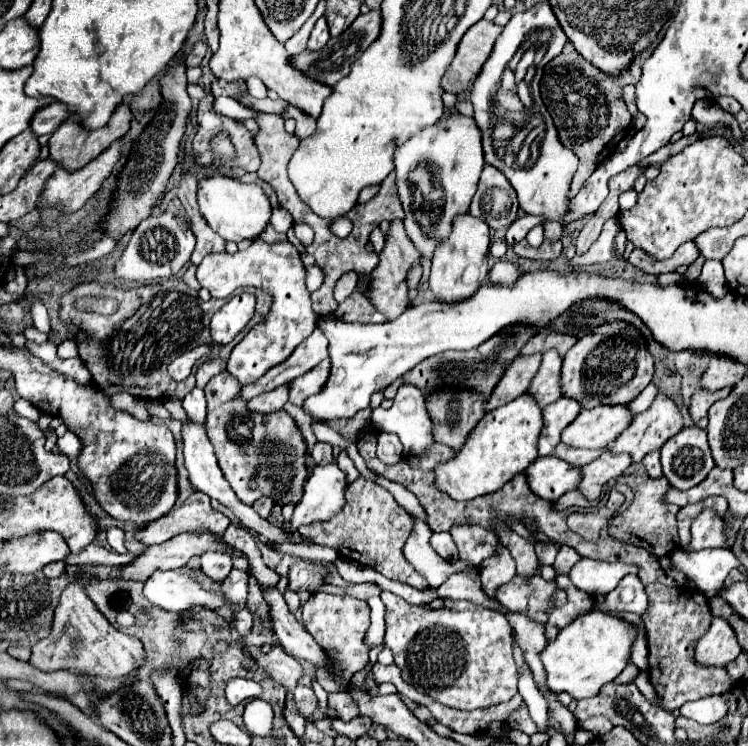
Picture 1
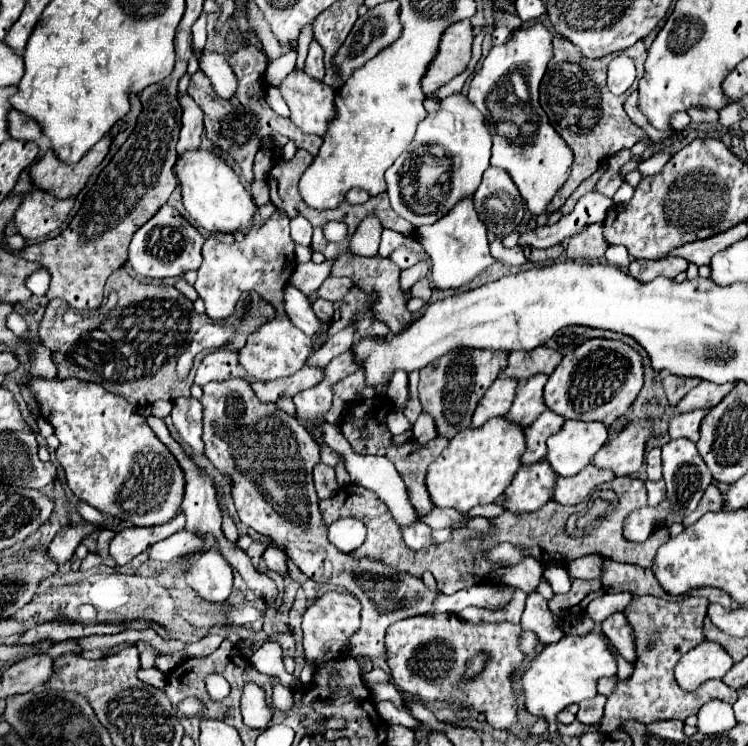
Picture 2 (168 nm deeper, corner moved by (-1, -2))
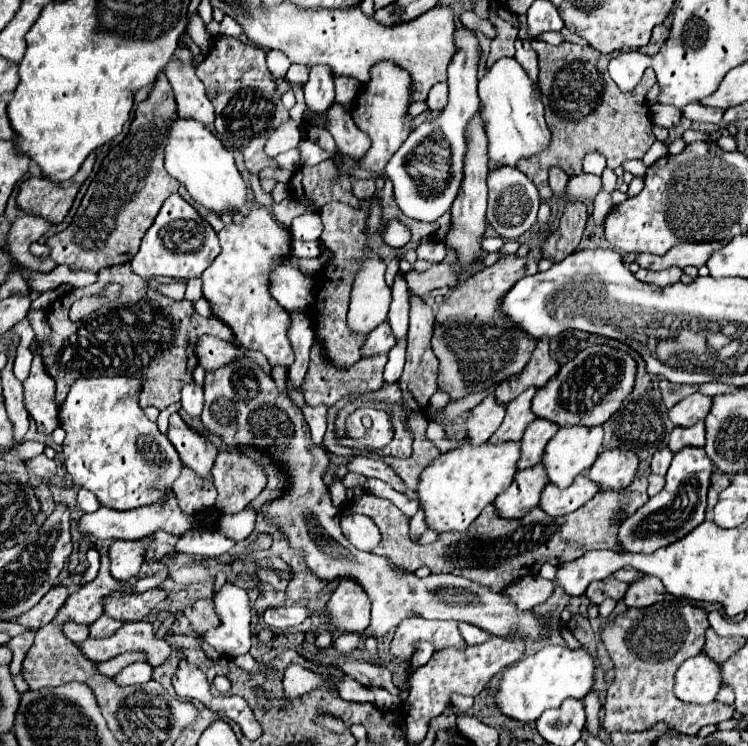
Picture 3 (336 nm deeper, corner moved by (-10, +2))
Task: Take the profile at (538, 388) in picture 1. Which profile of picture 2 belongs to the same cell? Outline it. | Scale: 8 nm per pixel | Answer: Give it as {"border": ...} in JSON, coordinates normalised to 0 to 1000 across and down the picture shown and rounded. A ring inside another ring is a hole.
{"border":[[[710,504],[707,509],[697,512],[691,520],[691,534],[683,544],[683,550],[675,555],[675,560],[697,568],[697,571],[707,571],[713,568],[713,563],[718,563],[718,558],[723,558],[723,552],[729,552],[729,536],[726,536],[726,517],[731,512],[731,504]]]}

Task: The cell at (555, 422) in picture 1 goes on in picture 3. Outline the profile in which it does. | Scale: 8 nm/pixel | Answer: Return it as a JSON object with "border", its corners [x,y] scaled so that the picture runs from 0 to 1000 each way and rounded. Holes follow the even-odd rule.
{"border":[[[717,560],[701,579],[698,590],[695,590],[695,617],[690,622],[693,630],[701,630],[701,627],[711,627],[714,622],[719,622],[725,617],[725,609],[727,609],[727,601],[733,595],[733,590],[746,579],[746,571],[735,568],[733,563],[725,563],[725,560]]]}

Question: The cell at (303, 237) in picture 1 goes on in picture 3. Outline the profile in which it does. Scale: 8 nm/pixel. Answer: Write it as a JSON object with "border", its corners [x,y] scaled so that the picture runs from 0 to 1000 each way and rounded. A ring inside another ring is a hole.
{"border":[[[425,284],[417,287],[404,287],[390,295],[388,300],[388,314],[393,322],[428,322],[430,314],[430,295]]]}

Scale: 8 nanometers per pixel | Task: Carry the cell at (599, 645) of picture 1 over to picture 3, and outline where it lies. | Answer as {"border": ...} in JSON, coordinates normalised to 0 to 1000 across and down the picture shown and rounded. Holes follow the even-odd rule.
{"border":[[[730,863],[714,879],[703,879],[671,901],[660,938],[674,960],[709,971],[717,968],[730,949],[746,949],[754,936],[781,936],[791,917],[794,885],[781,869],[762,871],[757,866]]]}

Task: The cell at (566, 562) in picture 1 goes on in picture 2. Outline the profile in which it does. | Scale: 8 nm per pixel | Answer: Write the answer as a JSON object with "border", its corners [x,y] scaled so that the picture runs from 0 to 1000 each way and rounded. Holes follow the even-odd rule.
{"border":[[[777,745],[774,751],[763,751],[758,756],[758,764],[761,764],[763,775],[782,775],[782,777],[801,775],[803,751],[798,745]]]}

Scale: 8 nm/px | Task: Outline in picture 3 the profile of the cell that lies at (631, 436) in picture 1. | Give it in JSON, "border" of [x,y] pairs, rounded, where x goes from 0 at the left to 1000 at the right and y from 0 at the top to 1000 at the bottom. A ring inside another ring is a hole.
{"border":[[[813,603],[799,611],[791,627],[783,633],[789,643],[794,643],[802,660],[810,657],[834,657],[842,651],[853,630],[853,611],[842,603]]]}

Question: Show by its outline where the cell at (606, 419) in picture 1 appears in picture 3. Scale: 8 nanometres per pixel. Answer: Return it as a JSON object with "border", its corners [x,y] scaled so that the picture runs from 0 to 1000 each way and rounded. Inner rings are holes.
{"border":[[[759,571],[759,574],[749,574],[741,587],[733,592],[727,611],[725,611],[725,622],[730,627],[733,643],[738,649],[743,649],[746,654],[759,654],[765,649],[765,643],[783,633],[794,617],[799,614],[799,609],[805,606],[805,574],[794,571],[794,574],[781,574],[781,571]]]}

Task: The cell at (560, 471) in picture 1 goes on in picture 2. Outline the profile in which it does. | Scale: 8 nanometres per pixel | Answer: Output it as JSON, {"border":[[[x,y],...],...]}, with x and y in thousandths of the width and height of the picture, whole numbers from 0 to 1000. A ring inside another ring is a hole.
{"border":[[[723,617],[713,625],[697,625],[683,651],[675,657],[672,681],[689,689],[715,686],[739,670],[742,643],[745,638],[739,638],[739,627],[734,627],[731,617]]]}

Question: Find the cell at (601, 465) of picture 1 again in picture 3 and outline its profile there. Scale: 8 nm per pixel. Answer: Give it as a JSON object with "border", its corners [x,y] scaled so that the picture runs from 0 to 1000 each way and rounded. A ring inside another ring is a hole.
{"border":[[[781,635],[767,641],[762,654],[746,654],[741,649],[730,649],[722,665],[719,681],[725,681],[733,692],[757,692],[775,678],[781,678],[799,660],[799,649],[786,643]]]}

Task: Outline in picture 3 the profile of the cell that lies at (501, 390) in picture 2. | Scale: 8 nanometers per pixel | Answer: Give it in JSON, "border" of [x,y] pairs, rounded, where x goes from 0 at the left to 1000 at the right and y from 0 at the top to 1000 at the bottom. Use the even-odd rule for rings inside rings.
{"border":[[[660,531],[647,534],[623,560],[623,568],[620,568],[623,587],[636,598],[647,595],[666,576],[674,555],[676,555],[676,544],[666,542]]]}

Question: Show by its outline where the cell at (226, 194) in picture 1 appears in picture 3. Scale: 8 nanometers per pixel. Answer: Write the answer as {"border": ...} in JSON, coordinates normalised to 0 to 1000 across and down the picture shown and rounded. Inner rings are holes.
{"border":[[[241,153],[227,164],[219,193],[219,223],[230,239],[249,249],[262,271],[289,287],[318,282],[329,273],[332,252],[313,220],[310,204],[305,204],[270,164],[246,161]]]}

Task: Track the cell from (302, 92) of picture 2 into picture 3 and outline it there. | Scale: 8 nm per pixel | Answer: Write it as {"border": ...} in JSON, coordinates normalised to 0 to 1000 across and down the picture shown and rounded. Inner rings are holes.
{"border":[[[447,139],[441,147],[436,147],[436,153],[422,150],[422,155],[441,158],[436,174],[444,180],[444,185],[449,190],[449,201],[455,206],[463,206],[473,214],[484,214],[484,209],[495,198],[495,185],[473,166],[473,161],[463,145],[457,145],[455,139]]]}

